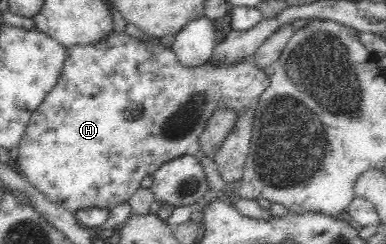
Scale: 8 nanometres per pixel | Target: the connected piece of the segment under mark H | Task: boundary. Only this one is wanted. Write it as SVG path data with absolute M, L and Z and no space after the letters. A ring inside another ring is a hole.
M110 30L102 40L96 40L92 44L72 44L65 47L64 67L58 80L58 83L48 92L44 101L33 112L30 123L24 132L24 138L19 142L17 163L19 172L24 178L41 193L52 201L52 203L67 207L68 210L76 212L82 208L103 208L112 210L114 207L123 203L128 203L134 192L141 188L141 182L146 176L152 176L161 164L174 160L176 157L186 154L189 146L199 142L200 136L205 132L210 118L216 114L216 109L232 109L238 118L244 114L244 111L255 108L260 96L268 89L271 78L265 74L264 69L256 67L254 58L250 57L240 63L226 65L216 63L214 58L198 67L186 67L180 65L176 53L169 46L166 46L160 37L148 38L145 41L140 38L133 38L124 32Z

